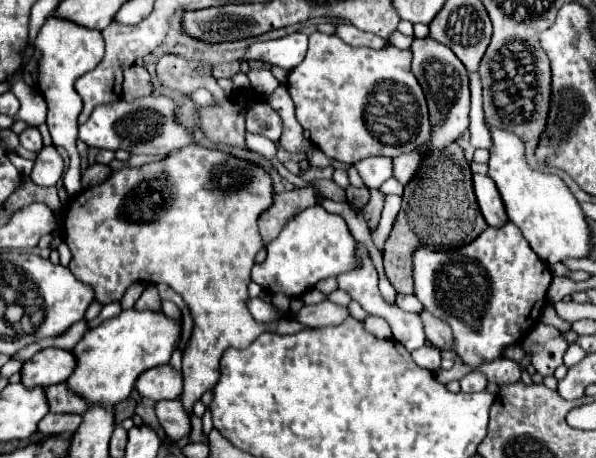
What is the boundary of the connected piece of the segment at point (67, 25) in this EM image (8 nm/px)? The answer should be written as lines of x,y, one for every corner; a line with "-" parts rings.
50,16
44,26
38,32
36,38
36,48
42,50
42,60
38,68
38,90
46,98
48,104
48,128
52,134
54,146
62,146
68,156
70,156
70,166
64,176
64,188
70,198
82,192
80,184
80,154
76,150
76,140
78,140
78,114
82,110
82,98
74,90
74,82
96,68
96,64
104,56
104,38
98,30
90,30
84,26
78,26
72,20
62,20
58,16

